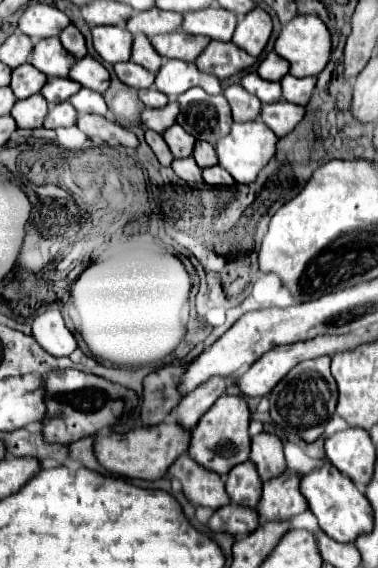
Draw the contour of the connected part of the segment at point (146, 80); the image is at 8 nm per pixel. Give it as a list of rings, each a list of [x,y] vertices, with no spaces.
[[[133,61],[117,63],[117,65],[115,65],[115,73],[117,73],[117,77],[119,77],[125,85],[129,85],[129,87],[133,87],[133,89],[147,89],[147,87],[153,85],[153,79],[155,79],[153,73],[149,73],[147,69],[143,69],[141,65],[137,65],[137,63],[133,63]]]

